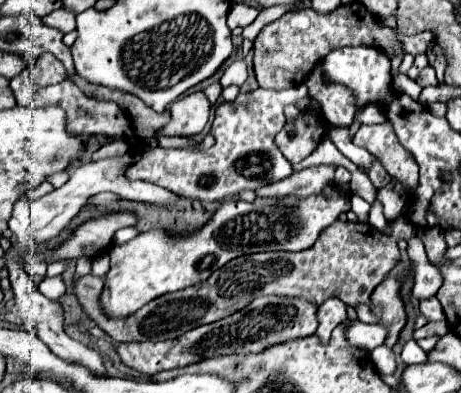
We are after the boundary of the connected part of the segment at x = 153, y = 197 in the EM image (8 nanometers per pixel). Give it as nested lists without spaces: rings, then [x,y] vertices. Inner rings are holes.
[[[129,150],[126,154],[120,157],[105,158],[99,162],[85,162],[81,164],[77,170],[73,170],[71,178],[57,190],[53,190],[51,194],[39,198],[39,200],[31,200],[29,204],[29,216],[31,216],[31,242],[25,244],[29,248],[29,252],[35,250],[35,244],[43,244],[55,236],[59,236],[59,232],[71,222],[71,218],[79,212],[79,208],[87,202],[89,196],[99,194],[99,192],[115,192],[121,198],[127,200],[141,200],[141,202],[153,202],[157,204],[159,200],[165,202],[177,202],[181,200],[179,194],[173,194],[171,190],[153,186],[151,182],[127,182],[125,180],[125,172],[129,165],[136,163],[142,156],[142,150]]]

